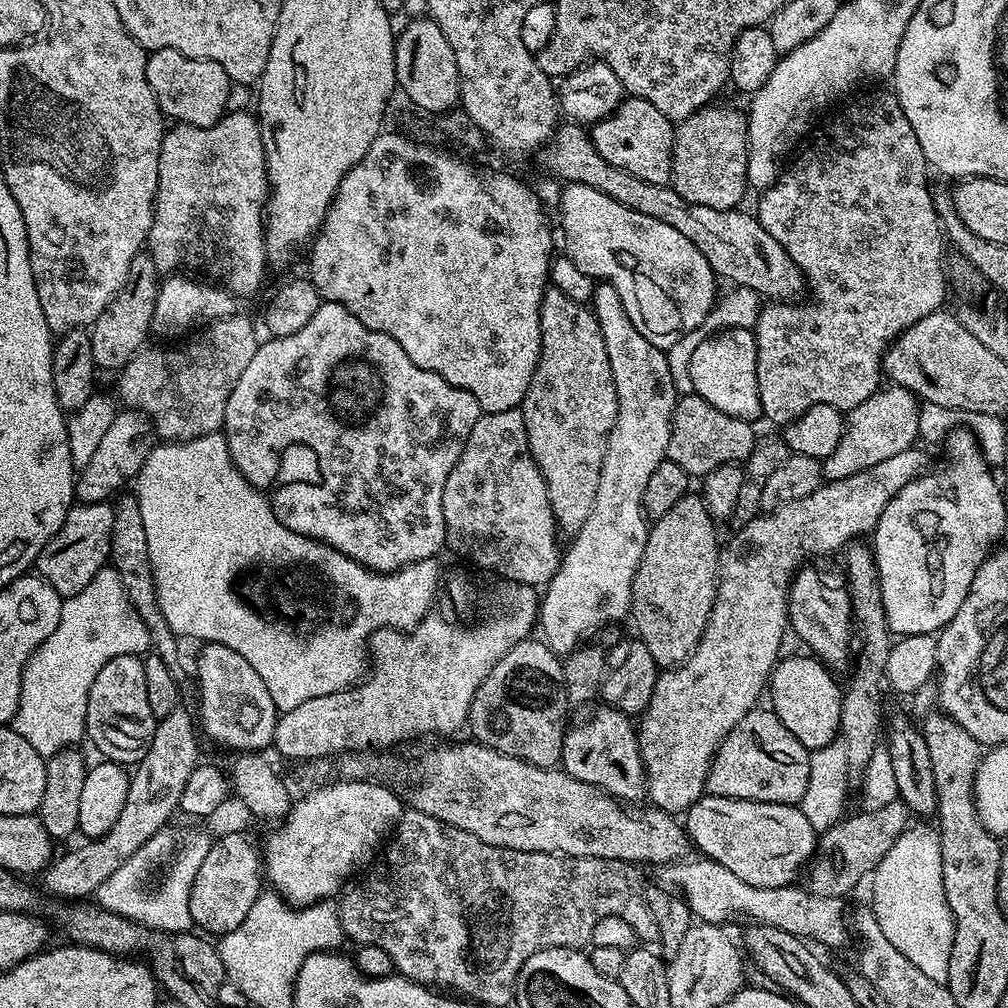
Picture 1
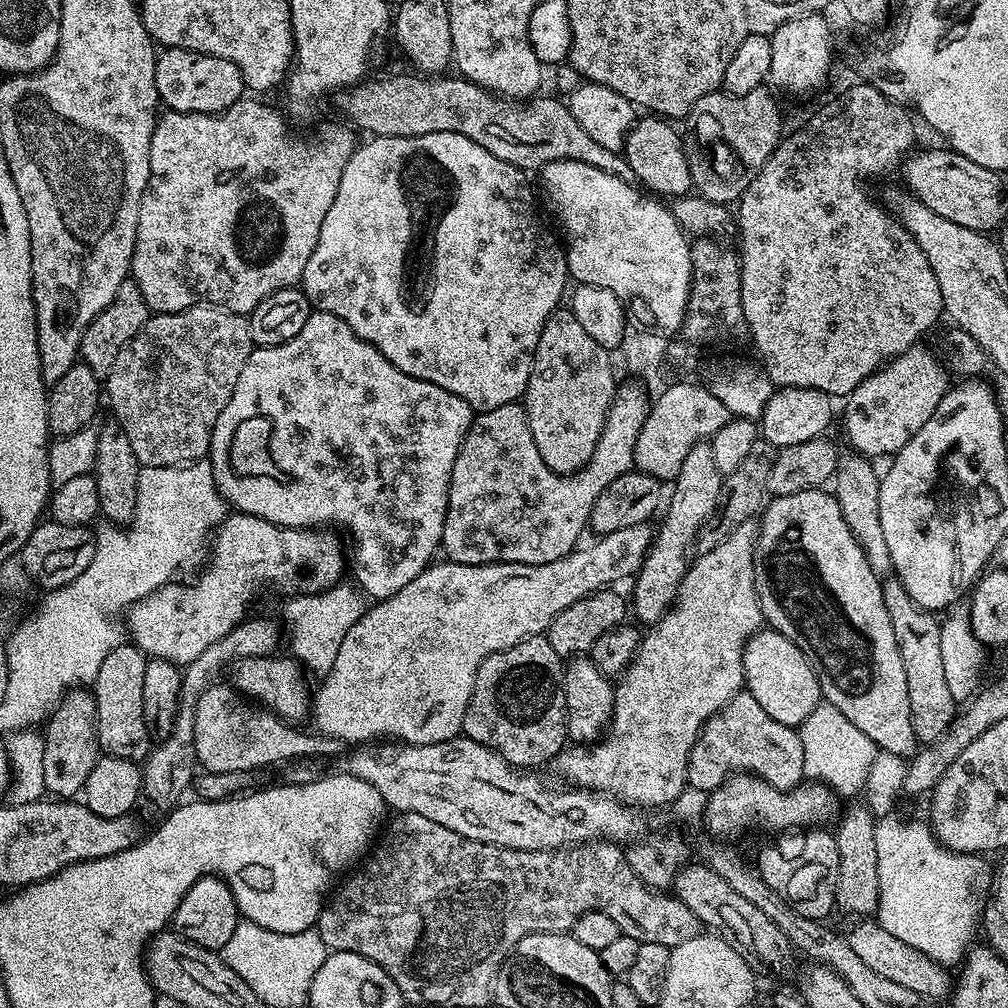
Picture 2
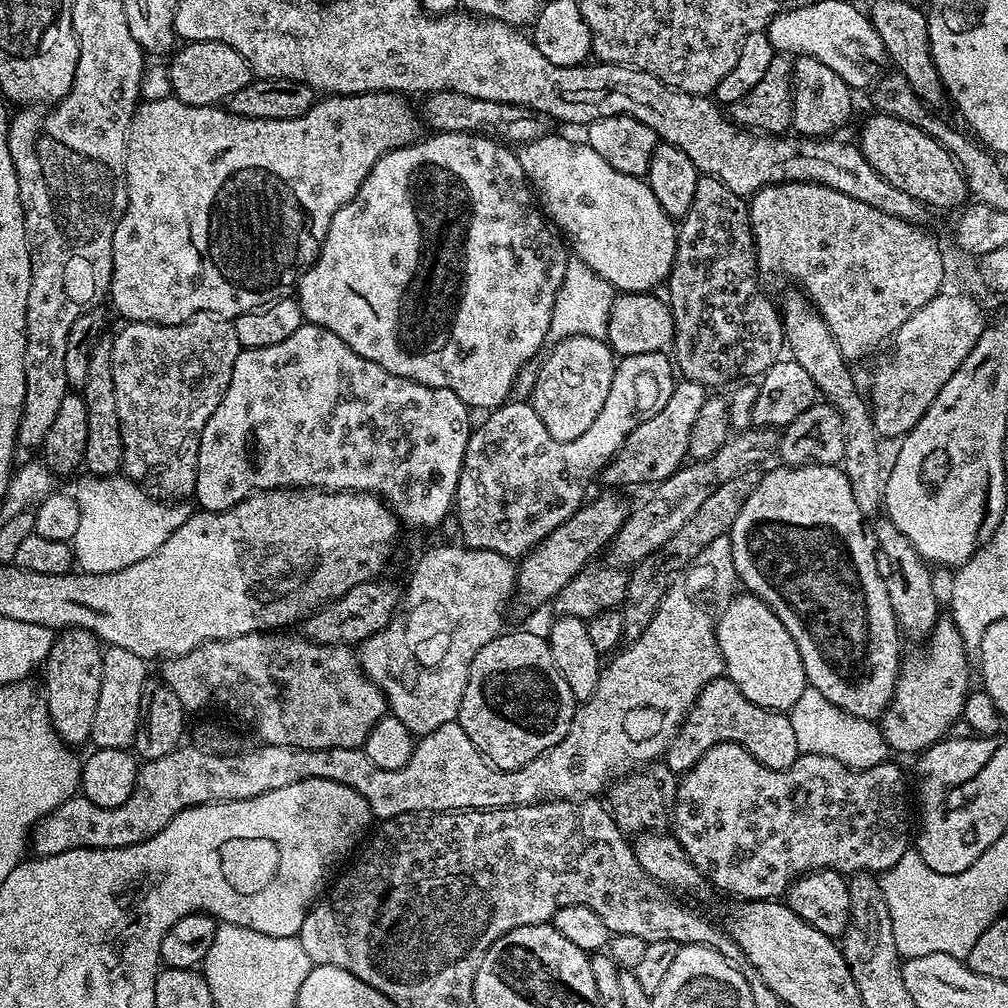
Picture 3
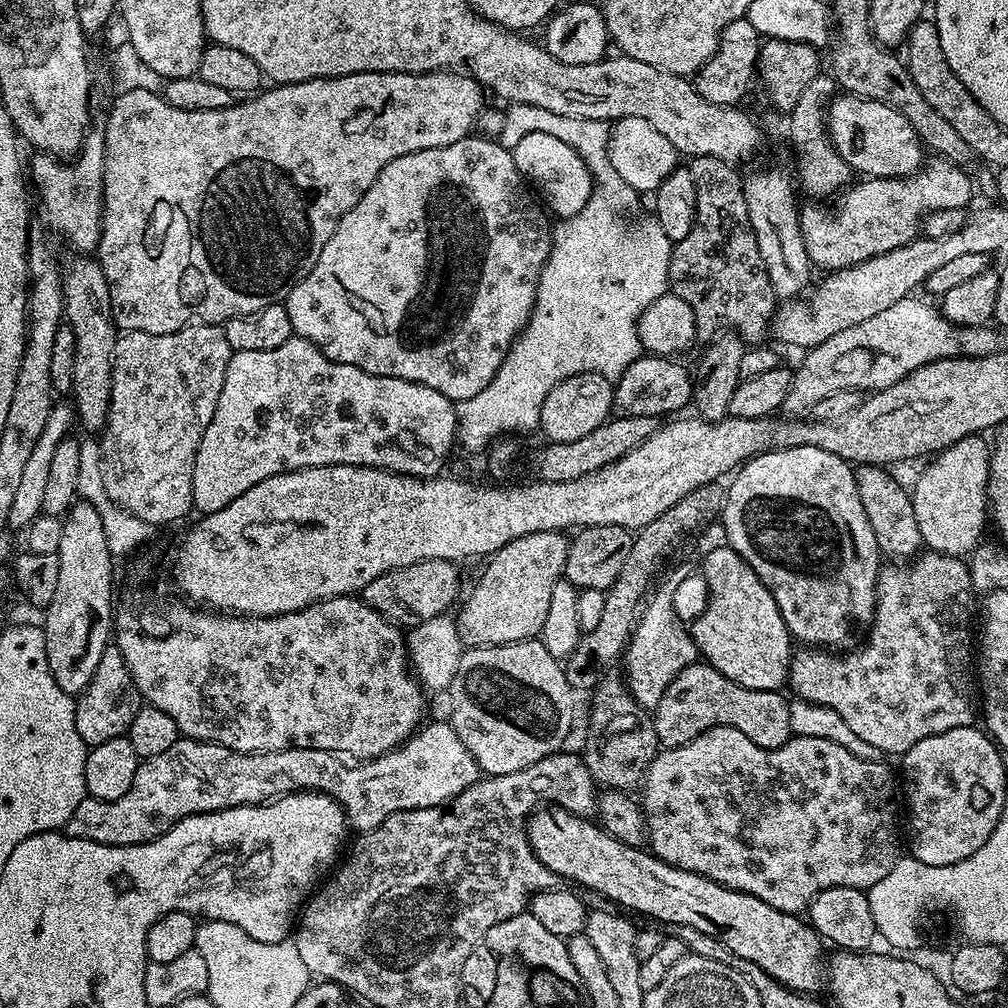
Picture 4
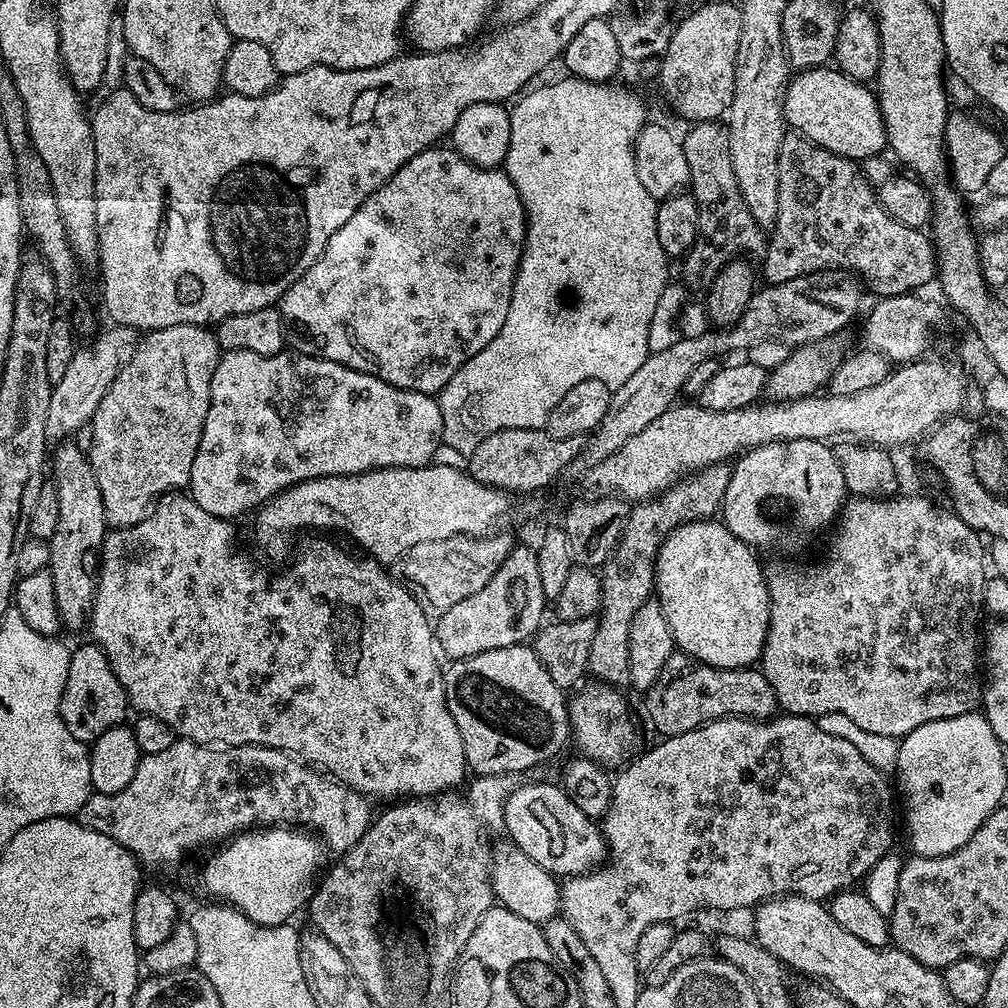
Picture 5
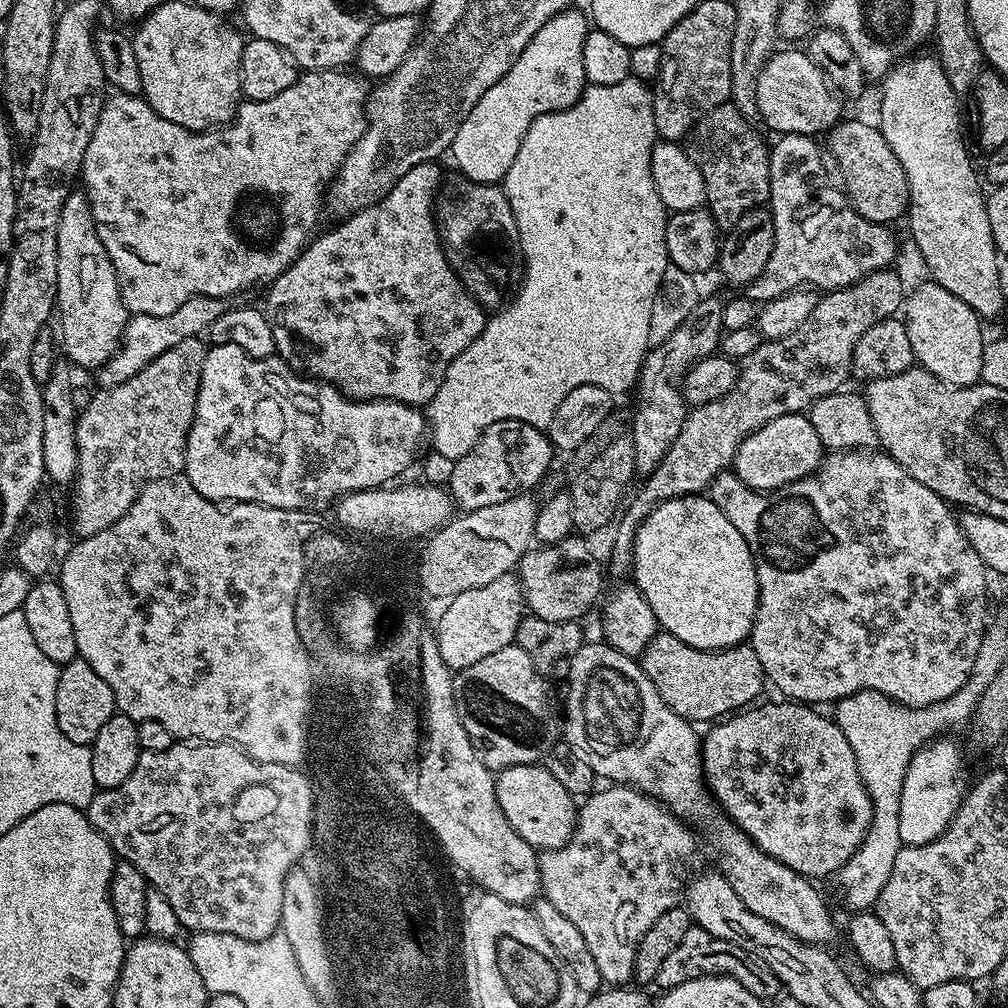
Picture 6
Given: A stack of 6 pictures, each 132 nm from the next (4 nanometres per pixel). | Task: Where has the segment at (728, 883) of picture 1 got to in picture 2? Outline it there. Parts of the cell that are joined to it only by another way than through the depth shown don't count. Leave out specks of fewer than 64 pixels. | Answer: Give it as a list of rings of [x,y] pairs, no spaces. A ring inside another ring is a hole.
[[[860,918],[855,921],[849,932],[846,932],[846,939],[850,950],[870,966],[870,970],[875,970],[877,974],[882,974],[882,978],[891,978],[894,982],[899,982],[901,986],[907,986],[909,990],[914,990],[914,994],[922,994],[927,1000],[943,1001],[953,991],[954,980],[949,969],[941,964],[936,964],[926,954],[920,953],[912,946],[908,946],[899,938],[894,938],[883,926],[872,918]]]

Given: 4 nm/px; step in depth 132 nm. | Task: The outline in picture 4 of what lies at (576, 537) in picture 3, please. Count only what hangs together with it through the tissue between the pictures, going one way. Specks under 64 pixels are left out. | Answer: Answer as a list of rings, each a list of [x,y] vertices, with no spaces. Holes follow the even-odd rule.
[[[535,532],[514,538],[514,542],[506,542],[506,546],[493,552],[485,563],[489,564],[485,566],[480,581],[473,586],[464,609],[458,615],[461,641],[468,648],[485,648],[491,644],[509,644],[539,637],[542,622],[546,622],[546,609],[550,607],[550,590],[554,590],[554,582],[563,573],[569,543],[564,532]]]

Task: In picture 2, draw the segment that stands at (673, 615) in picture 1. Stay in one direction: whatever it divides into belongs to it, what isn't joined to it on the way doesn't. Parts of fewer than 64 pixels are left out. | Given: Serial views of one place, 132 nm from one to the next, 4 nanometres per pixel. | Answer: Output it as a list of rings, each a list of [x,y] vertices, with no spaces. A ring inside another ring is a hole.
[[[711,443],[695,444],[690,454],[686,454],[686,462],[682,462],[682,470],[678,470],[674,481],[676,493],[673,496],[671,493],[660,528],[658,524],[658,535],[644,558],[644,564],[634,577],[636,589],[633,590],[632,596],[630,595],[630,604],[634,609],[634,616],[636,612],[635,619],[641,625],[651,626],[658,623],[675,602],[680,583],[690,567],[688,551],[697,547],[702,529],[715,517],[721,507],[724,482],[725,477],[714,462]]]

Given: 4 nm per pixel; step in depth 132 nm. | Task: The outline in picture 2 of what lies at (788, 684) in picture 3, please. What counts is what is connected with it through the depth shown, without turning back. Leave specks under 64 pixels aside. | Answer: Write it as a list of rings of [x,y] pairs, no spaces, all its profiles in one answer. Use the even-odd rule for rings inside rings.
[[[775,630],[758,631],[749,640],[744,652],[744,682],[746,690],[770,718],[794,729],[799,729],[822,703],[820,683],[812,663],[790,638]]]

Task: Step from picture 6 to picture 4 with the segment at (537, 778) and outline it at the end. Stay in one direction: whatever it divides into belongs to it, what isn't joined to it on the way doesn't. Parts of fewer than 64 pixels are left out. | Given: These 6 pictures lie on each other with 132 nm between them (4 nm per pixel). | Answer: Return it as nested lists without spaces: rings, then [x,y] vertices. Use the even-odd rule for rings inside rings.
[[[537,807],[528,817],[526,827],[528,841],[534,854],[556,877],[564,879],[565,876],[566,879],[573,880],[574,883],[581,884],[582,887],[589,888],[590,891],[597,892],[598,895],[605,896],[616,904],[621,904],[621,906],[616,905],[621,909],[629,908],[629,910],[624,909],[629,913],[641,912],[642,915],[649,916],[652,920],[661,920],[664,924],[702,930],[702,934],[710,934],[726,946],[730,946],[730,950],[734,950],[738,958],[746,958],[762,966],[762,970],[766,970],[770,978],[774,978],[782,986],[793,988],[796,992],[816,994],[819,993],[819,988],[825,987],[826,964],[823,959],[820,961],[822,937],[799,915],[779,912],[774,910],[774,906],[762,902],[762,898],[754,898],[745,892],[735,892],[710,878],[670,866],[643,847],[635,848],[618,842],[618,838],[611,836],[605,828],[600,827],[599,823],[575,816],[565,808]]]

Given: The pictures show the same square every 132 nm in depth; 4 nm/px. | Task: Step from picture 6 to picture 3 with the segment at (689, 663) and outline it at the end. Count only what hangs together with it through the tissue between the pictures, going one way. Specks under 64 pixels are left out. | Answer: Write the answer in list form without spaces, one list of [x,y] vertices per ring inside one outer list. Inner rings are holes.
[[[727,678],[710,682],[702,690],[702,694],[698,694],[694,706],[688,711],[688,717],[682,722],[678,734],[672,739],[671,746],[664,751],[662,760],[663,763],[670,766],[672,772],[683,774],[696,765],[698,758],[702,758],[702,754],[706,754],[706,750],[710,750],[722,742],[740,744],[755,760],[762,762],[762,766],[773,768],[779,772],[786,770],[802,754],[798,750],[794,726],[790,726],[788,715],[750,702],[750,698],[746,698],[746,694],[742,694],[742,690],[738,690],[738,686],[734,686],[734,682]]]

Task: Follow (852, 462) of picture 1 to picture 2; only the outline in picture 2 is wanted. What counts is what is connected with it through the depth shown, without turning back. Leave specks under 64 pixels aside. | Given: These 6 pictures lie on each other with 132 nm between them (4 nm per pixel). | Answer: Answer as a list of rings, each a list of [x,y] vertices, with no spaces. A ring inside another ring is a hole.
[[[910,347],[902,355],[895,356],[846,397],[844,432],[848,435],[847,447],[851,451],[865,458],[895,456],[922,426],[926,426],[926,418],[934,414],[938,402],[948,393],[949,373],[941,357],[920,347]]]

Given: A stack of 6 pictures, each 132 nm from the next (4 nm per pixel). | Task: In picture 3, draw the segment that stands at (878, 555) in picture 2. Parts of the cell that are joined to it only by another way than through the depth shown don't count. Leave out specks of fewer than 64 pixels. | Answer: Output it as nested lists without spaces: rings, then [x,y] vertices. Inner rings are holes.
[[[797,294],[788,297],[784,306],[782,304],[782,319],[786,348],[791,359],[796,360],[798,366],[806,370],[806,374],[810,374],[817,393],[830,406],[834,406],[834,410],[838,410],[842,418],[842,430],[846,442],[842,467],[850,482],[850,490],[854,490],[854,502],[858,502],[858,510],[862,510],[865,517],[875,517],[877,515],[875,512],[879,513],[882,508],[882,468],[880,472],[882,440],[876,434],[869,401],[865,397],[864,400],[860,397],[860,392],[856,389],[856,380],[848,369],[851,367],[841,354],[834,334],[830,334],[826,322],[820,317],[819,310],[813,306],[807,296]]]

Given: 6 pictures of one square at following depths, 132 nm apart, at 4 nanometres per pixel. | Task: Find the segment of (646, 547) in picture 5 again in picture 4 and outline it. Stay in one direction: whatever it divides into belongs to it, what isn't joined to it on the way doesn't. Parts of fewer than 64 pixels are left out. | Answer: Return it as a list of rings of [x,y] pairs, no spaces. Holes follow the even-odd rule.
[[[609,670],[600,677],[590,699],[592,709],[588,712],[588,737],[582,749],[586,770],[590,770],[592,779],[601,789],[632,790],[635,784],[637,787],[643,781],[650,762],[662,748],[649,709],[635,700],[625,677],[616,670]]]

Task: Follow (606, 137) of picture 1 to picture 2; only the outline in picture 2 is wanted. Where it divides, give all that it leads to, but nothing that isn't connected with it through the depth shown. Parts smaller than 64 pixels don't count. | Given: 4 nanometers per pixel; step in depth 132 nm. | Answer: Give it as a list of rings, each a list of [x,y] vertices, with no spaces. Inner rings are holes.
[[[655,114],[645,117],[645,120],[644,117],[637,119],[636,125],[628,131],[628,140],[622,149],[622,155],[627,160],[630,170],[634,170],[636,180],[657,197],[675,198],[689,195],[694,188],[694,168],[692,172],[691,166],[688,165],[688,152],[684,149],[679,134],[668,125],[671,123],[667,119]]]

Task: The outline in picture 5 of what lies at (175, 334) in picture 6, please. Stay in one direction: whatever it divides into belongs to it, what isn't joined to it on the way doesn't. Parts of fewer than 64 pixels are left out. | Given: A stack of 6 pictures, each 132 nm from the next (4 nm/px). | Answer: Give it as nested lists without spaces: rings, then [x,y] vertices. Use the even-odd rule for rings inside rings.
[[[108,326],[108,329],[98,336],[91,341],[93,344],[89,348],[77,347],[74,358],[70,358],[66,375],[52,385],[50,410],[46,414],[46,434],[49,441],[67,441],[71,432],[79,433],[85,426],[91,425],[94,410],[98,410],[98,402],[106,398],[106,390],[110,390],[114,378],[118,378],[122,366],[126,366],[138,343],[138,332],[134,328]]]

